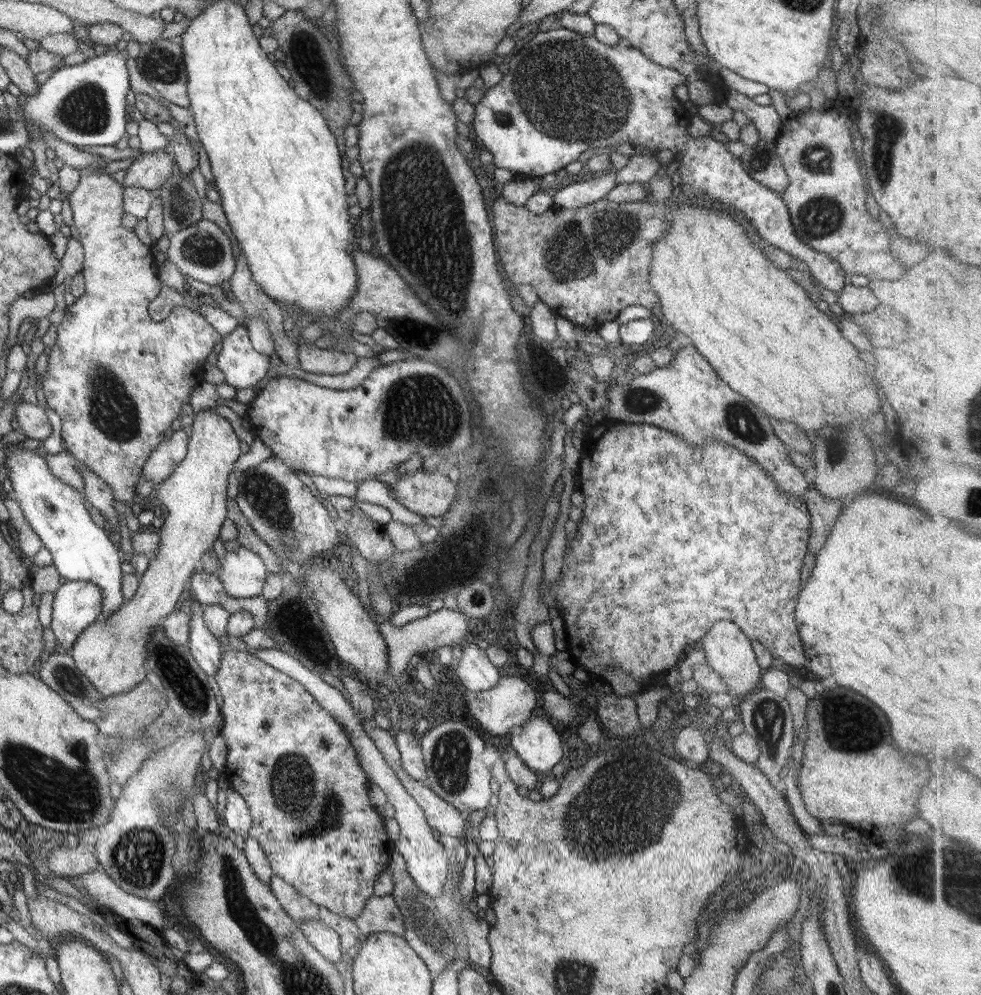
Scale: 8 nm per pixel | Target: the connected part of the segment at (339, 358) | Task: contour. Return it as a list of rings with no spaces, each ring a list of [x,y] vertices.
[[[296,342],[300,368],[311,374],[337,375],[347,372],[354,364],[356,356],[331,348],[319,349],[311,343]]]

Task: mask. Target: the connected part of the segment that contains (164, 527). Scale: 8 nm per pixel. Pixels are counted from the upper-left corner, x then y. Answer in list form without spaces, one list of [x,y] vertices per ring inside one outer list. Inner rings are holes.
[[[203,409],[196,413],[191,428],[191,436],[188,439],[185,456],[181,462],[172,470],[172,473],[159,484],[153,487],[149,494],[152,500],[159,500],[159,507],[164,515],[160,522],[157,522],[154,531],[159,536],[158,549],[149,561],[149,567],[143,572],[138,580],[137,590],[130,599],[124,600],[119,608],[109,613],[104,619],[97,618],[83,633],[75,640],[75,643],[68,650],[68,654],[74,660],[74,665],[97,692],[104,697],[123,694],[131,690],[135,684],[146,680],[146,646],[153,627],[161,624],[161,621],[183,600],[180,595],[183,586],[194,570],[198,569],[201,556],[205,549],[211,548],[217,540],[222,522],[226,517],[227,495],[225,485],[227,474],[233,471],[233,462],[239,458],[239,443],[229,422],[216,414],[215,411]]]

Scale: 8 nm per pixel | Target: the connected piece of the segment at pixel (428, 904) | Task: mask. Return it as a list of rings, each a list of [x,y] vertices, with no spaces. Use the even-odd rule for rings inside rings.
[[[394,852],[386,866],[391,871],[394,887],[390,894],[403,917],[403,938],[411,950],[423,961],[429,975],[433,978],[441,974],[447,968],[445,962],[455,960],[457,957],[454,946],[454,930],[445,919],[445,906],[438,904],[431,897],[423,894],[405,870],[402,856]]]

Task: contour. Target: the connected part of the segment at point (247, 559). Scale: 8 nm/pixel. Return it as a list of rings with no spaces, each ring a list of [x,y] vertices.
[[[239,547],[225,552],[224,559],[219,564],[217,579],[229,596],[253,598],[262,591],[268,574],[266,567],[255,554]]]

